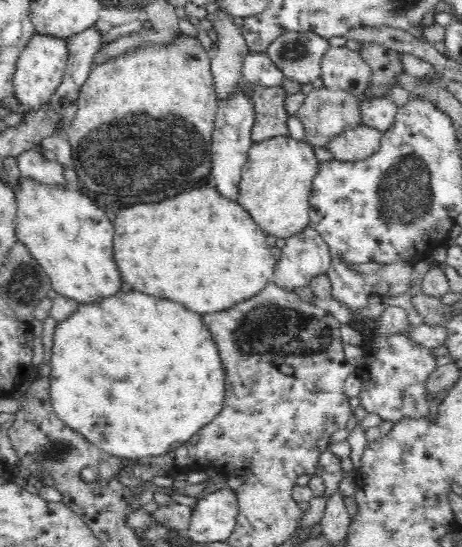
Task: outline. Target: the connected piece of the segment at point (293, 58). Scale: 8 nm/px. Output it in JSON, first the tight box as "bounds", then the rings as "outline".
{"bounds":[266,32,329,85],"outline":[[[286,32],[268,46],[266,54],[285,79],[304,85],[321,78],[322,56],[329,48],[328,39],[316,34]]]}

